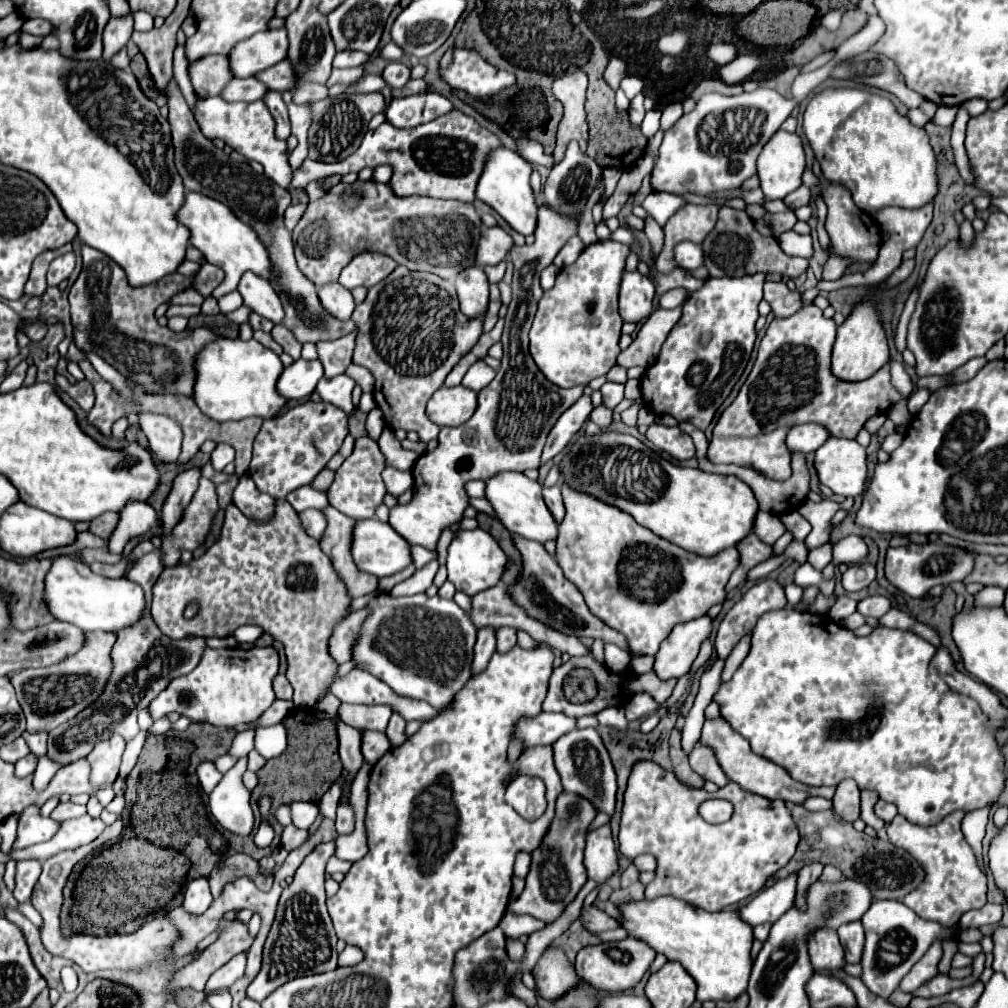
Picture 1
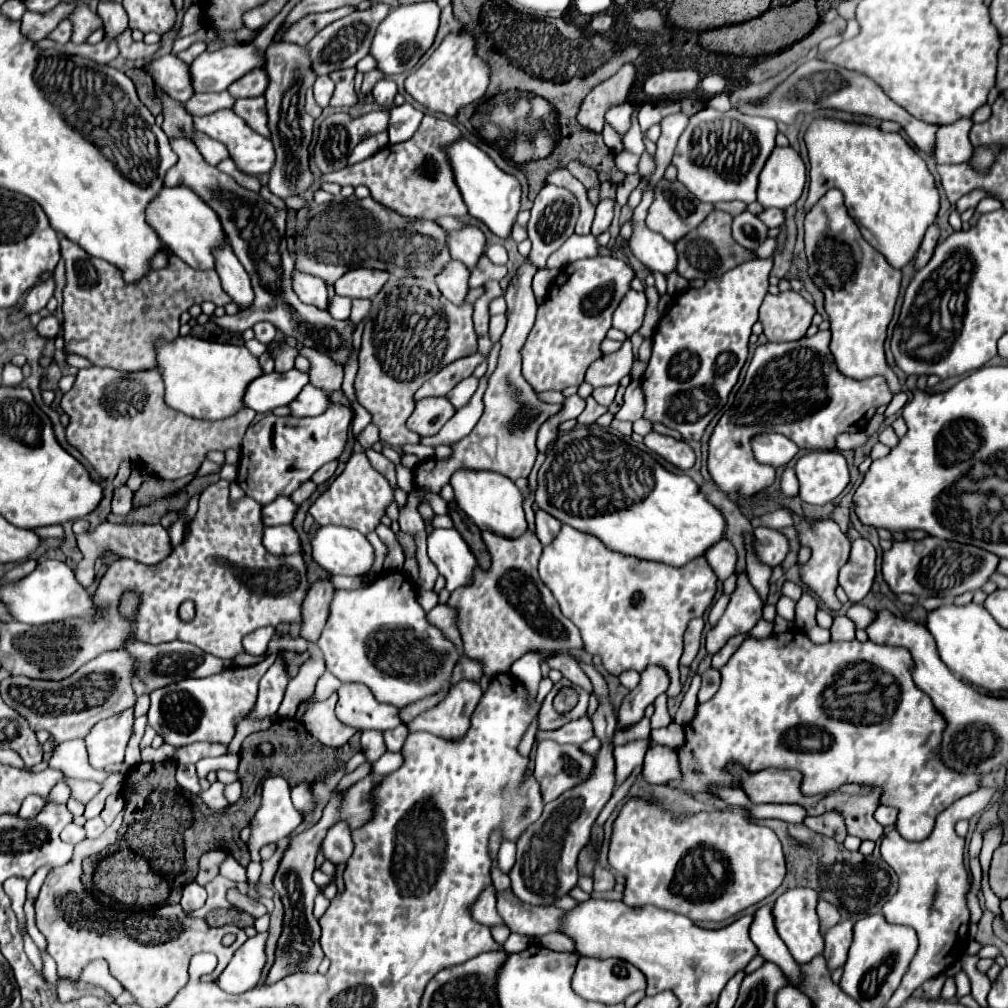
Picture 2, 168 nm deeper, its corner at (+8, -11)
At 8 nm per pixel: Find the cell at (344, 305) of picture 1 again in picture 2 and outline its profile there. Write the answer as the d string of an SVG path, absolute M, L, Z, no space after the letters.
M294 268L292 272L292 288L296 290L298 298L306 304L314 304L322 310L328 308L328 290L322 278L316 278L312 274L304 274Z

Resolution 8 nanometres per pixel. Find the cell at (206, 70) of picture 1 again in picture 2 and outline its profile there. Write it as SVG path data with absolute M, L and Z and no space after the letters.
M174 54L158 56L148 64L144 64L142 70L152 78L152 82L160 90L164 90L164 94L168 94L178 102L186 102L194 94L188 64L178 60Z

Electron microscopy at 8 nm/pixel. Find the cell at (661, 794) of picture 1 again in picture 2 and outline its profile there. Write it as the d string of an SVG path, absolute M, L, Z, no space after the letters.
M628 800L614 822L608 860L610 866L626 878L624 902L628 906L656 906L692 918L692 922L722 922L736 916L748 906L770 896L786 876L784 852L778 836L760 824L748 822L748 812L740 806L730 806L716 812L700 812L676 816L660 810L644 800Z

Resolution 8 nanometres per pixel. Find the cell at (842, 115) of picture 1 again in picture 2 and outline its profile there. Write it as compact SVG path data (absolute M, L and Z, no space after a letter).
M818 118L810 124L806 132L806 148L810 158L810 194L804 204L804 212L808 212L826 194L826 190L838 188L844 194L848 214L852 214L854 222L860 224L862 236L884 254L888 264L892 268L904 268L908 262L912 262L928 226L936 222L940 208L934 178L914 148L896 132L882 132L876 126L848 124L834 118Z

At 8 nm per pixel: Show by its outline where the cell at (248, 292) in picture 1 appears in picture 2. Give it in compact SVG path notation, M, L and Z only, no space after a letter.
M224 246L224 250L216 250L214 270L218 272L222 280L222 288L232 298L232 302L236 302L240 310L246 308L252 302L254 292L244 266L238 262L236 254L232 252L232 246Z

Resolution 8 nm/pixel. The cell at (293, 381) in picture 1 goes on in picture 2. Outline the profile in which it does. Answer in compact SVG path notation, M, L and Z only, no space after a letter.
M296 368L284 374L260 374L260 378L254 378L248 384L244 406L252 408L254 412L272 412L278 406L288 406L308 382L308 374Z

